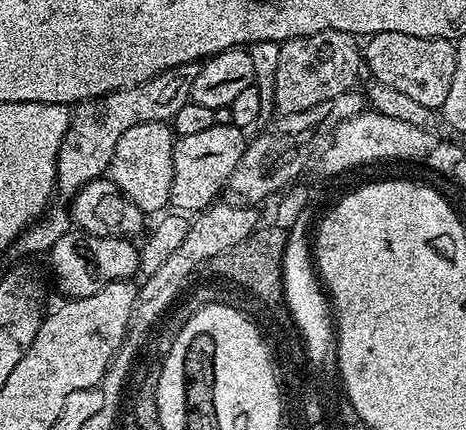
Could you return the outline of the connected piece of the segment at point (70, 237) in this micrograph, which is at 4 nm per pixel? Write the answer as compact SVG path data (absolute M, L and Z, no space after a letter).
M70 229L58 241L54 241L46 259L52 266L52 279L65 300L90 297L106 285L128 281L142 267L142 251L131 238L118 235L90 235L87 231Z

